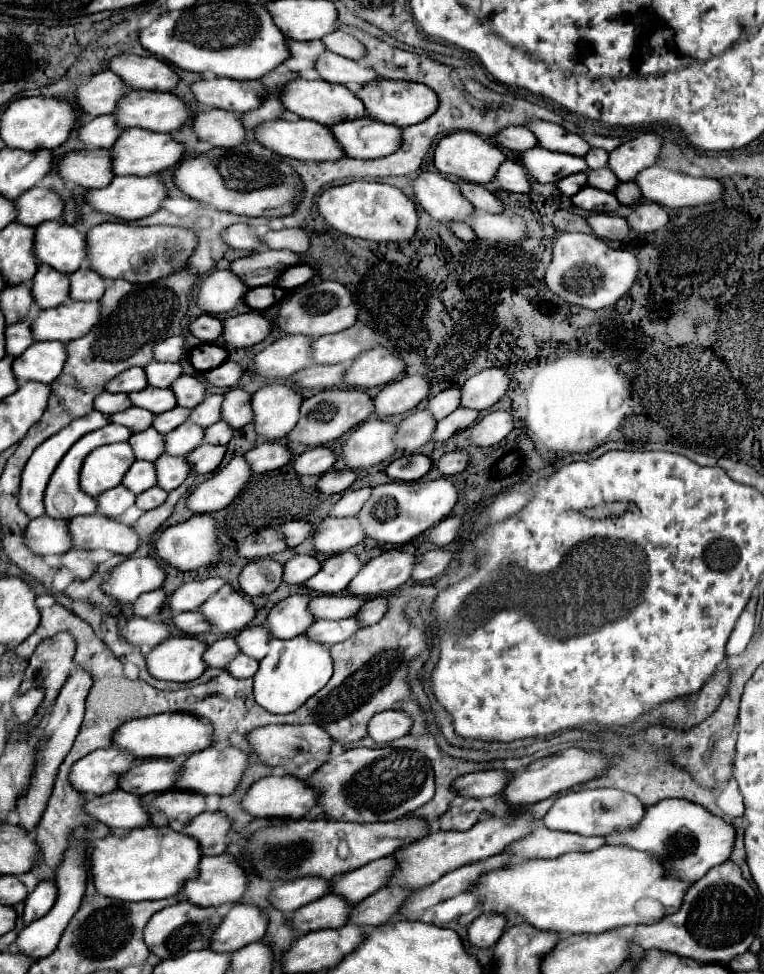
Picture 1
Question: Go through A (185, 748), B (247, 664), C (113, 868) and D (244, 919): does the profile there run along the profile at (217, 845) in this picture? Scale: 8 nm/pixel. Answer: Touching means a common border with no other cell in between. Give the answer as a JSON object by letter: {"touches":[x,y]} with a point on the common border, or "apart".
{"A":"apart","B":"apart","C":{"touches":[195,841]},"D":"apart"}

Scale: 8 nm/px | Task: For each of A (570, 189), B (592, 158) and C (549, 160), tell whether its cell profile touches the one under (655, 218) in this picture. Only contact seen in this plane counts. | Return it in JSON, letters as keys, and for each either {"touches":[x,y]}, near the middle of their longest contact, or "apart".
{"A":"apart","B":"apart","C":"apart"}

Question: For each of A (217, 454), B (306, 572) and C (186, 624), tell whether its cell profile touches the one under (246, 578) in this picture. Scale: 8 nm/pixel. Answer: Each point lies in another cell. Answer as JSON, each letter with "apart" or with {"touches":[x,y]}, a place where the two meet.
{"A":"apart","B":{"touches":[282,573]},"C":"apart"}

